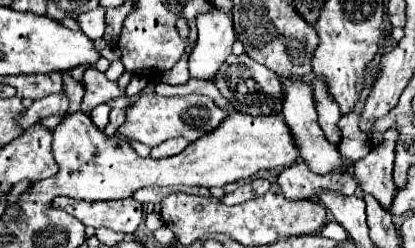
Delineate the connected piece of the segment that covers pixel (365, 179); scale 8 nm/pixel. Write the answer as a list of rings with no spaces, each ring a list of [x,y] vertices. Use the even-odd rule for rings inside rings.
[[[396,129],[384,131],[384,141],[372,151],[354,163],[354,177],[364,193],[374,195],[384,209],[392,203],[392,193],[396,191],[392,179],[392,163],[394,163],[394,145],[398,139]]]

